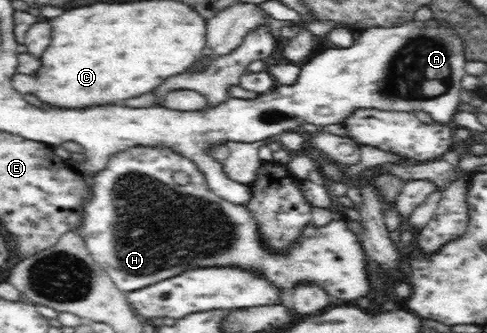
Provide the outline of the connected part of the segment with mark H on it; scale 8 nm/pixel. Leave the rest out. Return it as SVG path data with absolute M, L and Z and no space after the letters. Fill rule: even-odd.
M134 147L129 148L128 151L112 155L108 159L108 165L99 172L94 173L94 185L90 185L92 190L92 197L88 197L85 201L84 209L82 211L82 223L77 231L83 237L85 246L88 248L93 261L101 269L106 271L108 277L114 282L114 285L125 293L138 290L140 288L158 283L163 279L171 278L175 275L180 275L183 271L188 271L192 268L198 267L240 267L250 269L251 271L258 272L267 279L268 283L274 283L276 287L280 288L294 288L300 283L313 283L320 289L323 289L328 295L332 297L340 297L344 301L351 301L356 297L366 295L366 291L370 289L368 279L366 279L366 259L362 253L362 247L356 239L356 235L352 231L346 229L344 221L333 220L326 225L316 226L311 224L312 214L310 214L310 202L300 193L300 190L293 184L294 180L299 180L292 175L284 165L266 164L260 167L260 175L255 183L252 183L252 195L250 201L246 205L236 205L234 202L222 199L217 196L207 186L203 175L194 167L194 164L189 159L182 157L179 153L172 152L168 148L148 148L148 147ZM184 171L190 177L189 183L180 185L174 179L174 173Z

